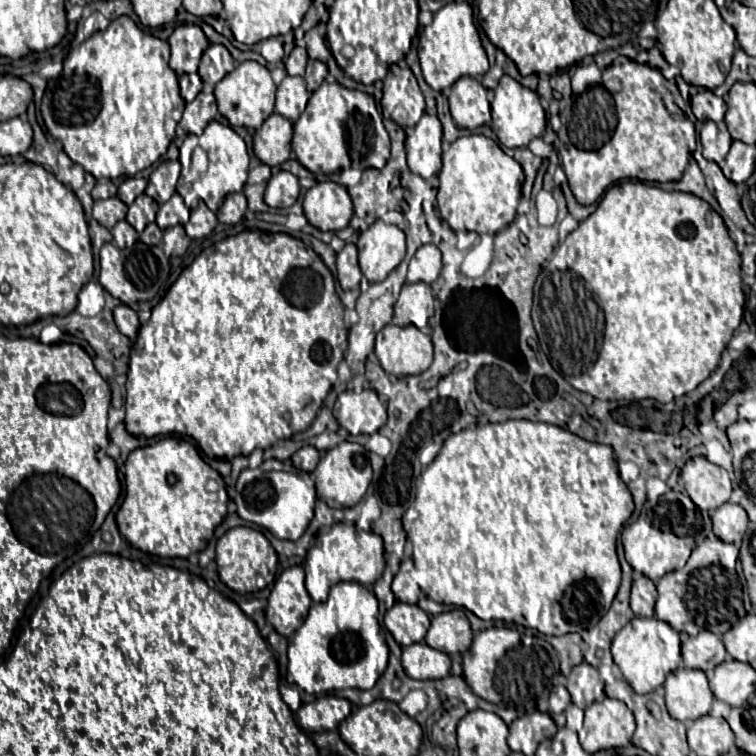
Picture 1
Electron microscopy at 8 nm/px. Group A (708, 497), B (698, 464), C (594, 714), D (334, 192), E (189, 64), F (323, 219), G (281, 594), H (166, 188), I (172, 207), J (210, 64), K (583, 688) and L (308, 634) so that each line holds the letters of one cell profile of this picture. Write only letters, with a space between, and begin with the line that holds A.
A B
C
D F
E
G
H
I
J
K
L

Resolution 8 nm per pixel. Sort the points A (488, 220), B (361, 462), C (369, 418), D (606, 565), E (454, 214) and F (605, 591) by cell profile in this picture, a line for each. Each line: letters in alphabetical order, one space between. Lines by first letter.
A E
B
C
D F

